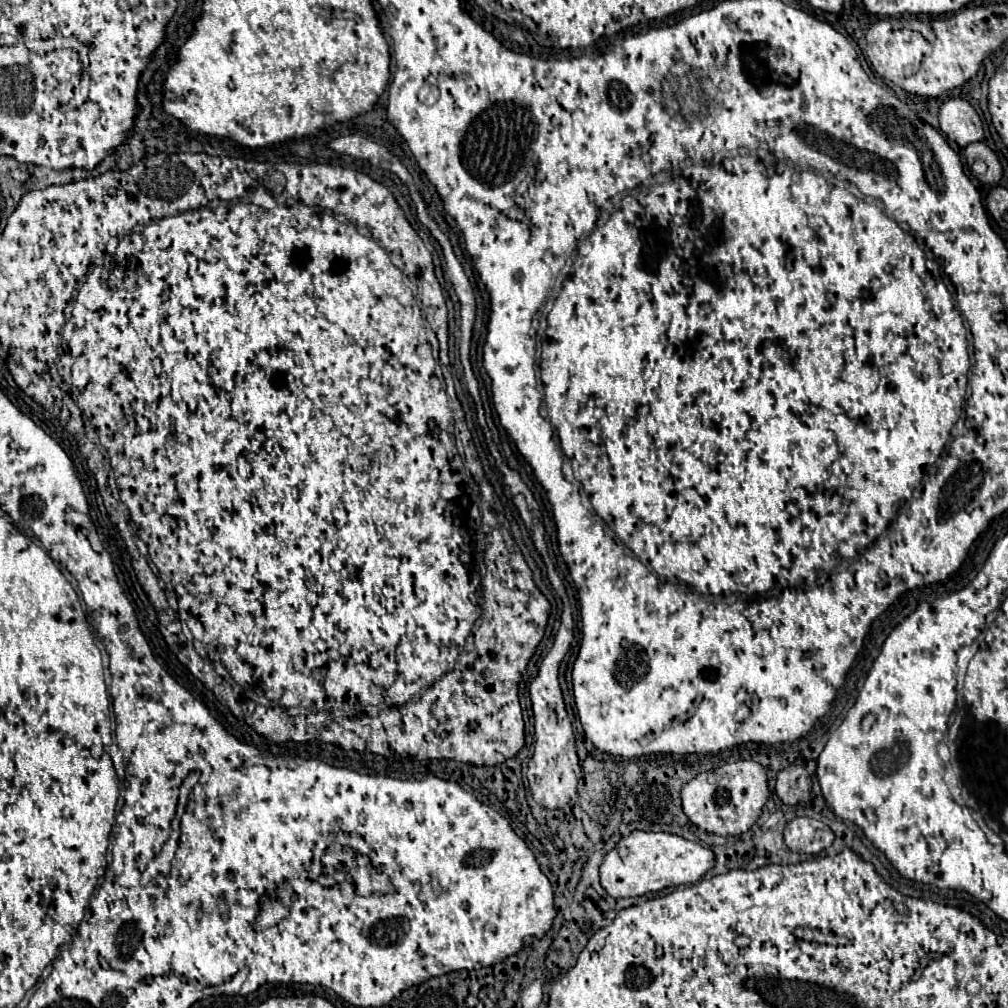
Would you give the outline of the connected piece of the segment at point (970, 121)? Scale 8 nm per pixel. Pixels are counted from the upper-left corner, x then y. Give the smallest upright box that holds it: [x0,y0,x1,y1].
[939,99,983,149]

